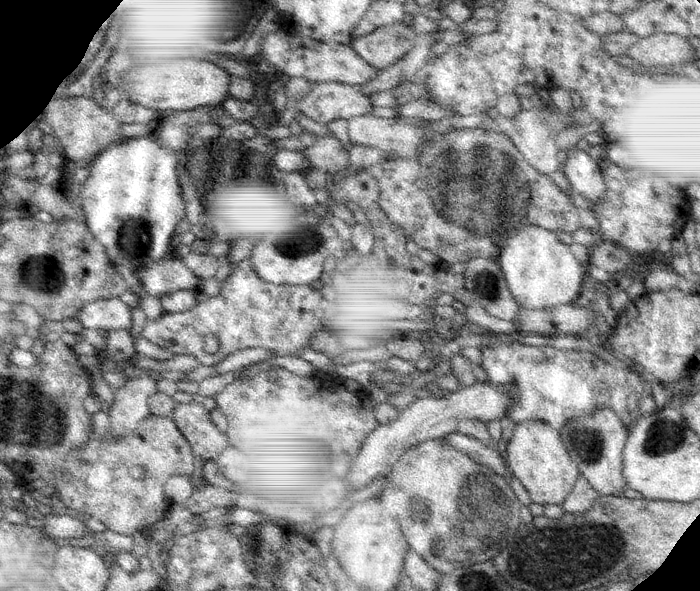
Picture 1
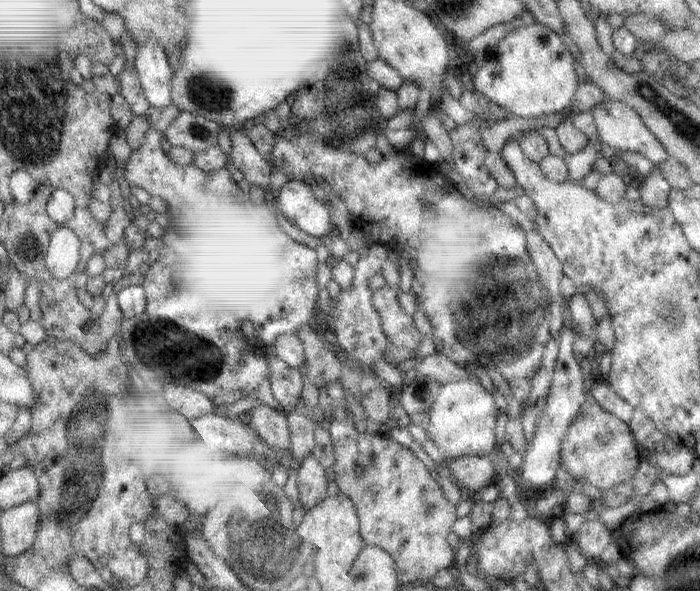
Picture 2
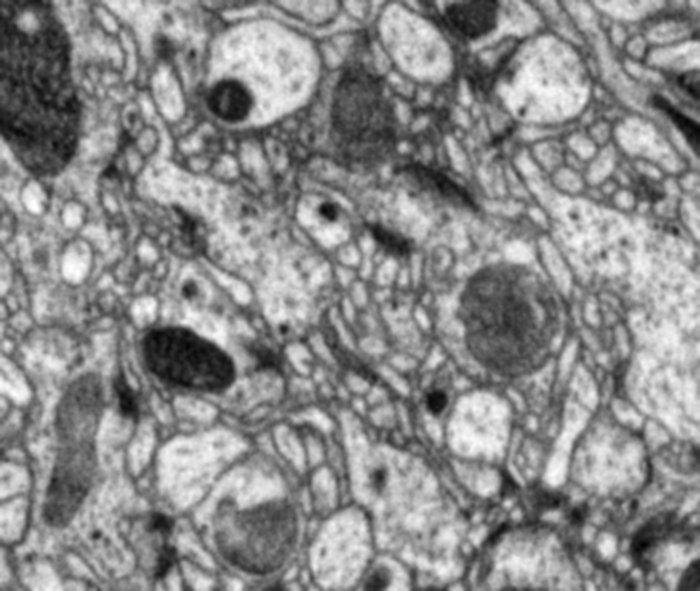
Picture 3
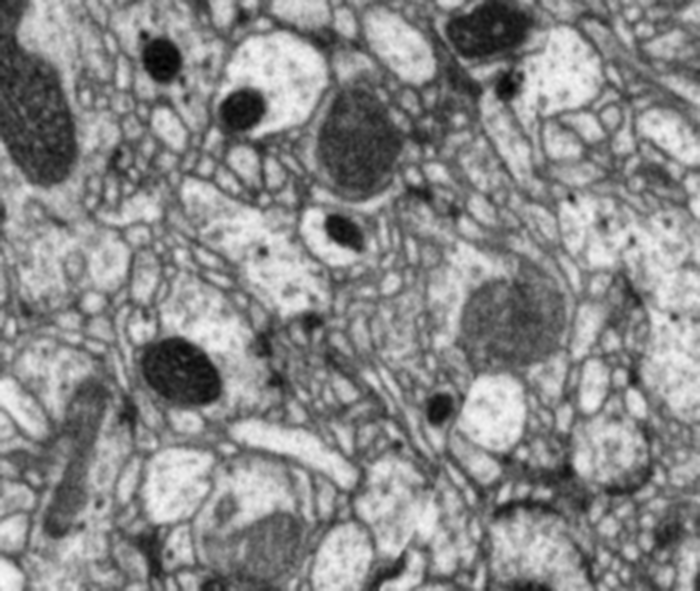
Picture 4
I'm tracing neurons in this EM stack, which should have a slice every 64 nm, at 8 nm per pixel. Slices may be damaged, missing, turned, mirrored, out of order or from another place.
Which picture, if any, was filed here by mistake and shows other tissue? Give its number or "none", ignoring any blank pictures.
none

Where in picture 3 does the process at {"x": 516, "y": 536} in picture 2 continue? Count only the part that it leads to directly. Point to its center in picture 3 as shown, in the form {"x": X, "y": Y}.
{"x": 529, "y": 560}

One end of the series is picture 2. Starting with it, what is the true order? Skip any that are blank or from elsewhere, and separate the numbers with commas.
2, 3, 4, 1

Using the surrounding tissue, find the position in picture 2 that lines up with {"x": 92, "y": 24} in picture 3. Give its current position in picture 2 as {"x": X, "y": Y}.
{"x": 81, "y": 15}

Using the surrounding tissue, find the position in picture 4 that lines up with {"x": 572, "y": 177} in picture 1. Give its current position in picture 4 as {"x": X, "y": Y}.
{"x": 588, "y": 374}

